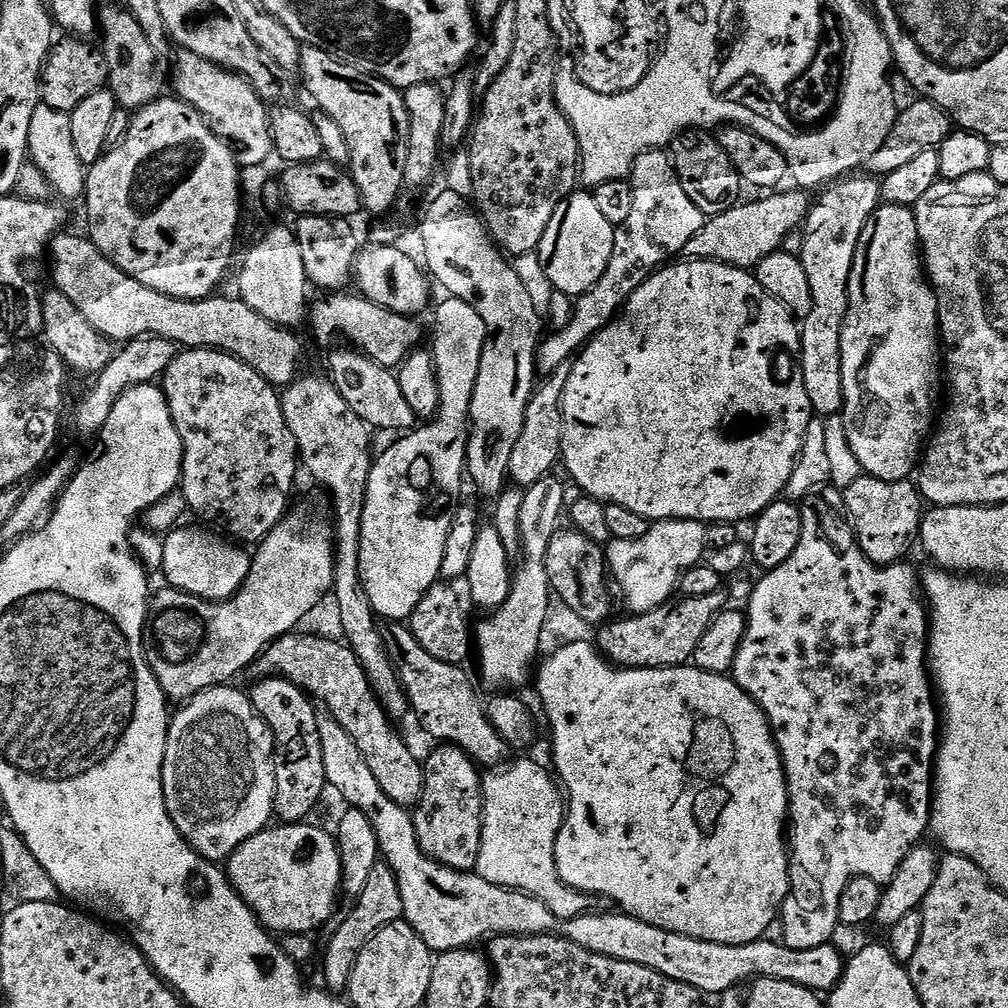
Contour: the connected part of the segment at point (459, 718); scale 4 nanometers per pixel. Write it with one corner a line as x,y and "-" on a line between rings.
396,626
392,633
387,633
386,640
390,645
390,655
392,662
396,666
396,675
400,678
402,691
406,697
410,708
416,711
416,716
420,719
420,724
436,739
436,742
443,742
448,746
455,746
462,751
467,752
477,765
496,764
492,766
500,766
505,763
504,750
506,744
500,739
494,726
488,719
488,713
485,705
476,697
476,692
472,689
472,684
468,681
468,676
463,671
463,667
447,664
446,662
436,661
419,645
409,629
404,626

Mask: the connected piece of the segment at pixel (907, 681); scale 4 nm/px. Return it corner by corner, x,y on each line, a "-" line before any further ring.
812,508
803,509
802,542
798,550
782,562
782,566
767,569
756,584
746,607
746,627
730,675
737,686
751,696
768,718
772,736
780,749
784,774
788,777
788,814
790,817
790,867
788,869
788,896
780,907
778,929
783,943
790,948
813,948
829,943
840,923
840,899
851,880
868,876
880,885
887,885
898,870
902,858
921,843
920,835
930,828
932,798
934,795
934,765
938,747
938,704
934,699
934,684
926,663
930,612
922,599
922,582
918,572
908,562
879,568
862,554
856,537
820,536
820,516

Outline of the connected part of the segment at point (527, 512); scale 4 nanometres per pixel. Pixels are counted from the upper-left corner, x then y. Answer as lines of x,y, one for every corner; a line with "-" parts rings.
551,480
540,481
524,492
522,511
519,515
519,532
521,542
521,558
517,568
515,565
512,589
507,596
507,602
495,609
494,618
488,618
474,630
474,652
478,654
480,672
483,680
498,690
518,690
528,678
529,669
534,662
534,656
541,651
540,643
546,614
548,612
550,595
548,571
545,559
548,556
549,542
555,536
558,526
555,526
558,513
564,504
564,490

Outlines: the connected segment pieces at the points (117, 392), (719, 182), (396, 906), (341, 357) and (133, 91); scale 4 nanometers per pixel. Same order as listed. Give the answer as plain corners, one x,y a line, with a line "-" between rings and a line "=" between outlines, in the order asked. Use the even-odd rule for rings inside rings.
144,336
140,340
129,340
123,345
124,348
113,355
112,361
100,371
100,375
95,377
92,389
88,392
88,397
76,408
76,428
84,436
99,437
100,432
106,426
106,418
110,418
110,410
118,398
126,390
134,386
151,384
159,381
164,372
172,365
172,359
178,355
177,345
158,338
157,336
=
685,129
672,141
670,154
681,179
689,183
691,191
695,194
695,204
707,217
724,213
741,201
743,180
715,135
701,129
=
378,862
374,870
370,870
370,878
363,888
362,894
354,897
352,909
348,917
336,928
336,933
328,940
324,948
324,984
323,987
333,994
340,994
347,989
350,974
354,974
354,962
358,962
358,954
386,926
397,923
403,917
401,894
398,890
396,876
387,864
=
348,346
343,347
329,354
326,376
337,388
346,406
374,430
406,432
413,429
416,417
402,396
402,388
398,386
396,375
377,366
363,352
357,352
=
101,7
98,12
98,32
104,35
102,51
108,63
107,87
121,109
139,110
161,99
160,72
156,69
158,48
151,44
133,14
127,10

